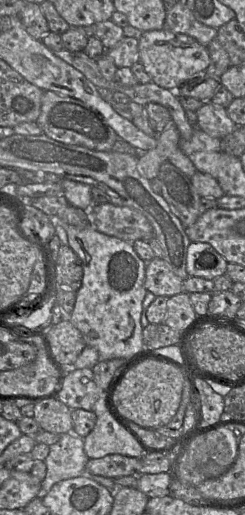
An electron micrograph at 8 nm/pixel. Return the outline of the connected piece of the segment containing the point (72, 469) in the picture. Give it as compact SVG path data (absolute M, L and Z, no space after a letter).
M74 433L61 434L59 441L50 445L49 454L44 460L47 470L38 497L43 498L54 484L62 480L83 476L88 460L84 438Z

